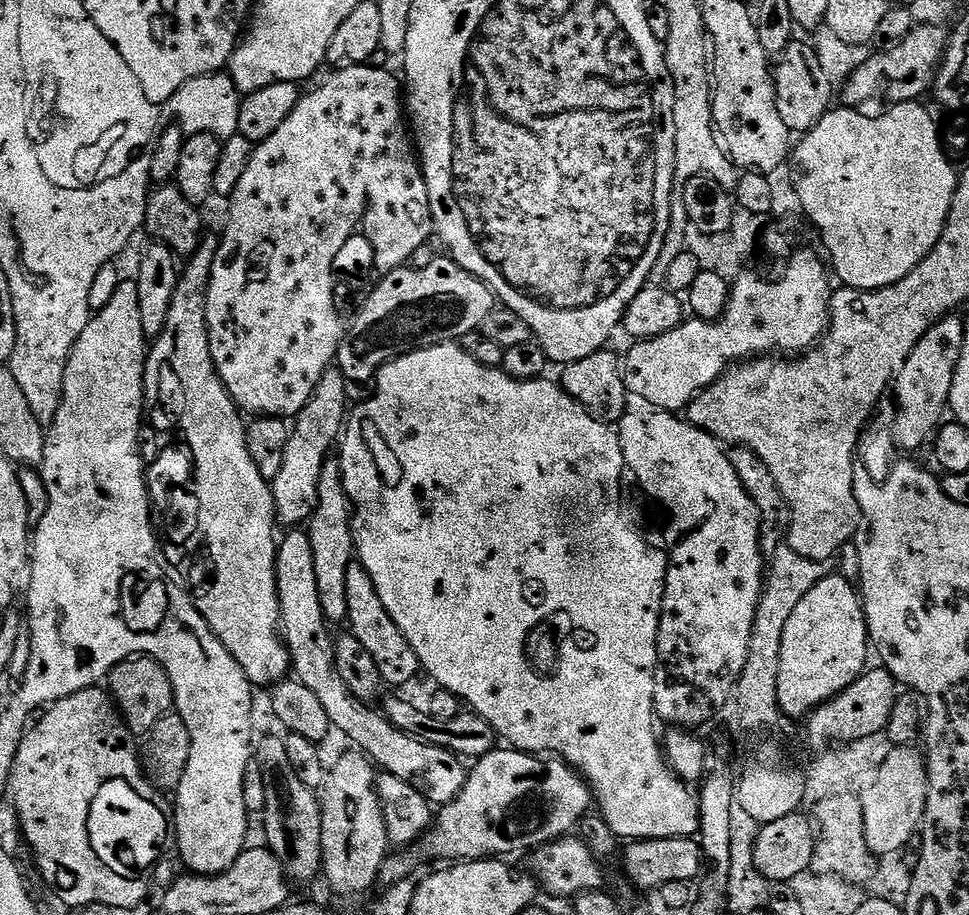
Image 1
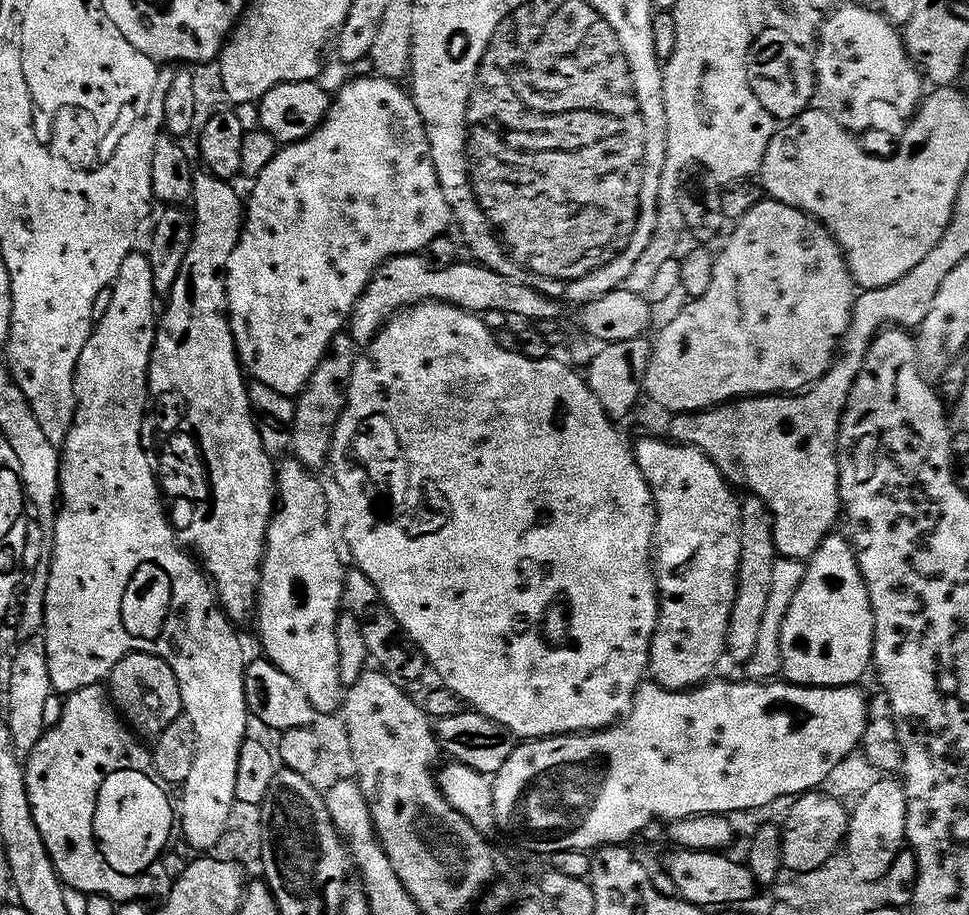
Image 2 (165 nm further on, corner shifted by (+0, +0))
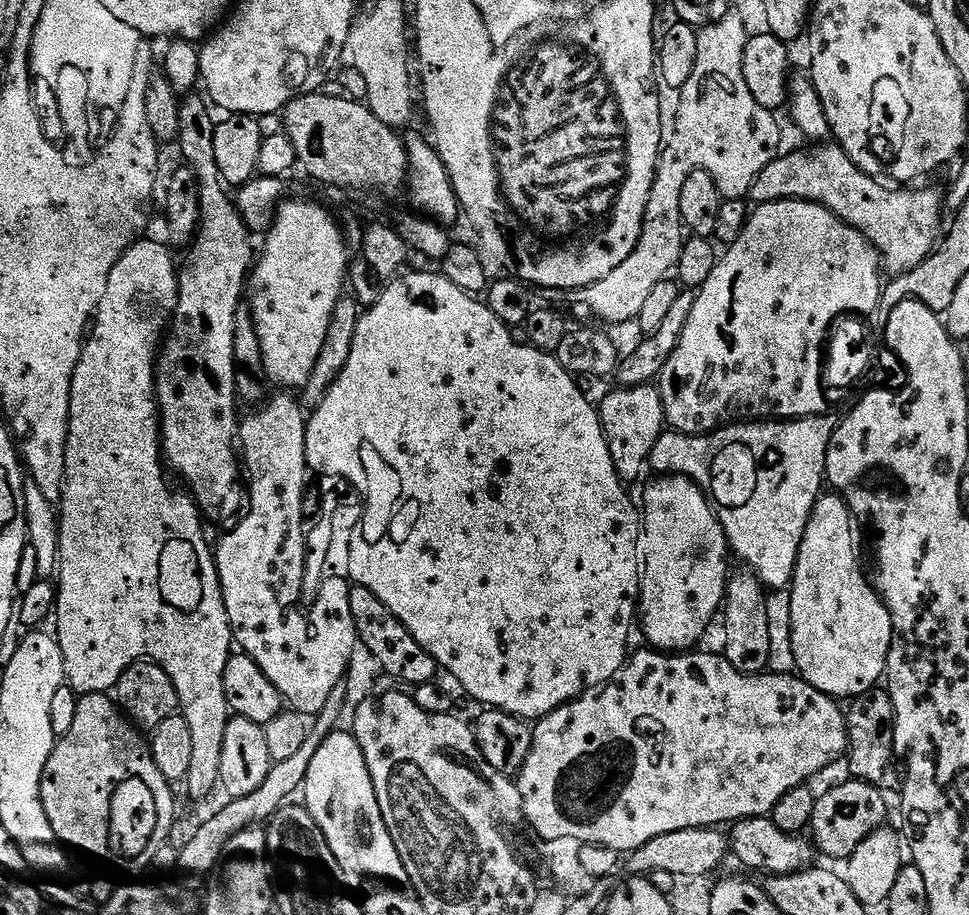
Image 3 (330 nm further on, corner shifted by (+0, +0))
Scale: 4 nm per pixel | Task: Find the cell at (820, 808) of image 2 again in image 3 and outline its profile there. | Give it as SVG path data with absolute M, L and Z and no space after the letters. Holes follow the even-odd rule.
M849 778L844 784L835 784L833 788L821 791L816 797L810 825L813 836L811 839L819 855L821 852L832 860L847 861L858 845L870 838L870 834L874 834L874 830L885 827L888 804L884 801L884 796L885 793L873 784L855 778Z

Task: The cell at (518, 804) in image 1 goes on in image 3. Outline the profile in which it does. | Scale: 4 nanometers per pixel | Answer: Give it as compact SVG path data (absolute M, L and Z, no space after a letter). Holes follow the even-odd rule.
M647 650L648 652L633 651L629 655L626 663L614 674L614 678L607 684L595 689L589 690L571 700L568 704L563 704L560 708L555 708L550 714L546 714L542 719L535 721L532 729L532 745L530 746L530 754L526 758L526 762L522 766L522 770L518 774L518 787L520 789L520 797L522 798L522 816L528 819L528 824L541 836L541 841L547 841L558 838L568 838L580 841L581 845L601 844L607 848L612 848L615 852L621 854L630 854L634 850L638 850L646 842L650 842L650 838L658 838L658 834L670 834L674 830L690 830L691 828L710 828L713 826L728 826L737 820L745 820L748 816L768 816L782 797L800 785L807 785L823 768L839 761L841 757L848 751L848 721L846 712L843 707L839 708L837 701L833 697L822 694L814 686L810 686L805 680L800 679L796 674L781 674L771 670L765 671L763 674L754 676L746 676L743 672L734 670L734 666L730 666L730 662L725 660L723 655L712 652L700 652L701 650L689 650L683 654L669 654L659 650Z

